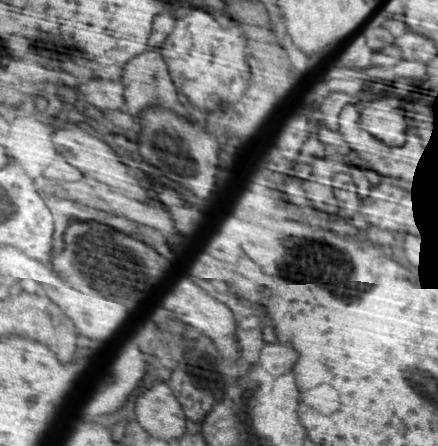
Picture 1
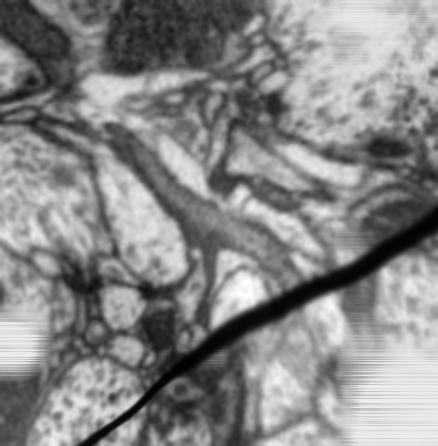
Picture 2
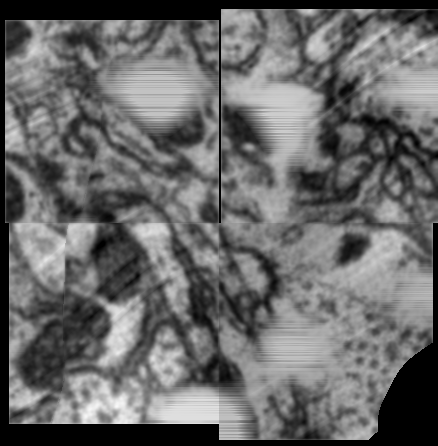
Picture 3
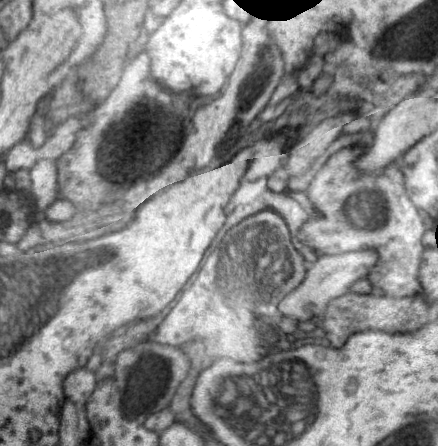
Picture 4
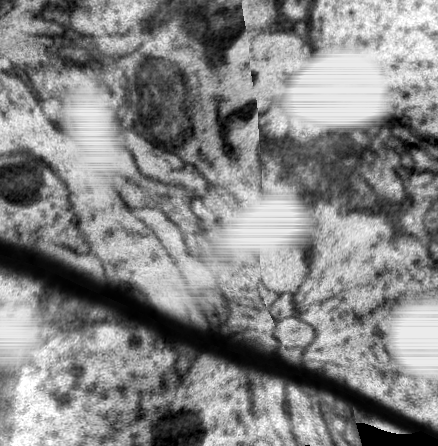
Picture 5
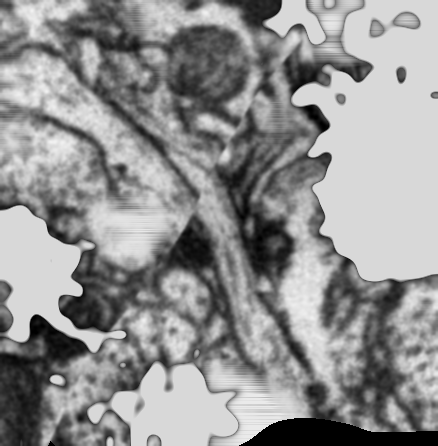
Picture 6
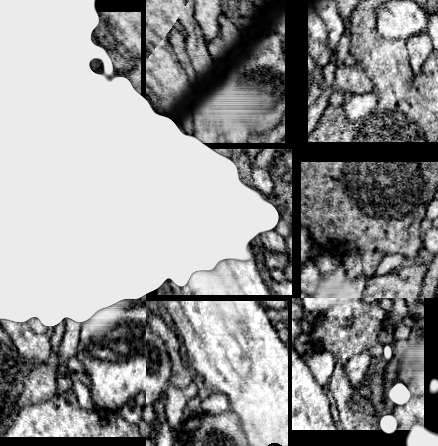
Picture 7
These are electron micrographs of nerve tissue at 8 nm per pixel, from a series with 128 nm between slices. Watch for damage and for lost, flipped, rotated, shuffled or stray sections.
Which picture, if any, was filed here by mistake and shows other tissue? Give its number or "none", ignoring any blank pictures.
7

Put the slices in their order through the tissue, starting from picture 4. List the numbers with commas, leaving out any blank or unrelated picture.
4, 1, 3, 5, 6, 2

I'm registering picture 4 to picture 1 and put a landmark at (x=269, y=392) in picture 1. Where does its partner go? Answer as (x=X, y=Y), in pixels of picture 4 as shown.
(x=81, y=424)

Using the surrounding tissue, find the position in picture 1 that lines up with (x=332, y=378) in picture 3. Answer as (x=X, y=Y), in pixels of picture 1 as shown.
(x=348, y=398)

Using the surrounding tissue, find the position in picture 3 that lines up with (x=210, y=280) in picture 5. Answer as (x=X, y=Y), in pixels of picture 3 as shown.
(x=206, y=236)

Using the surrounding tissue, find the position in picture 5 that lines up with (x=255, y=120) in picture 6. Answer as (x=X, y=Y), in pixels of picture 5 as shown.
(x=190, y=196)

